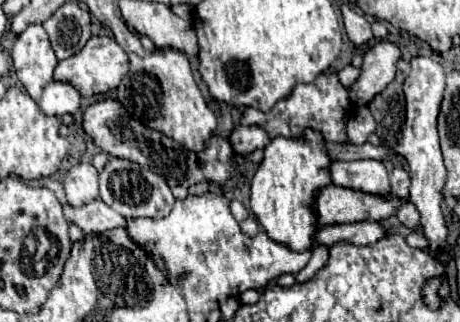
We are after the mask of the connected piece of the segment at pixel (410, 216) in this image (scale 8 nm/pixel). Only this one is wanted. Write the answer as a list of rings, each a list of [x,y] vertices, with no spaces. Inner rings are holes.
[[[405,202],[399,210],[397,210],[397,218],[401,220],[401,224],[403,226],[407,226],[407,228],[417,228],[419,226],[419,222],[421,222],[421,214],[417,212],[417,208],[411,204],[411,202]]]

